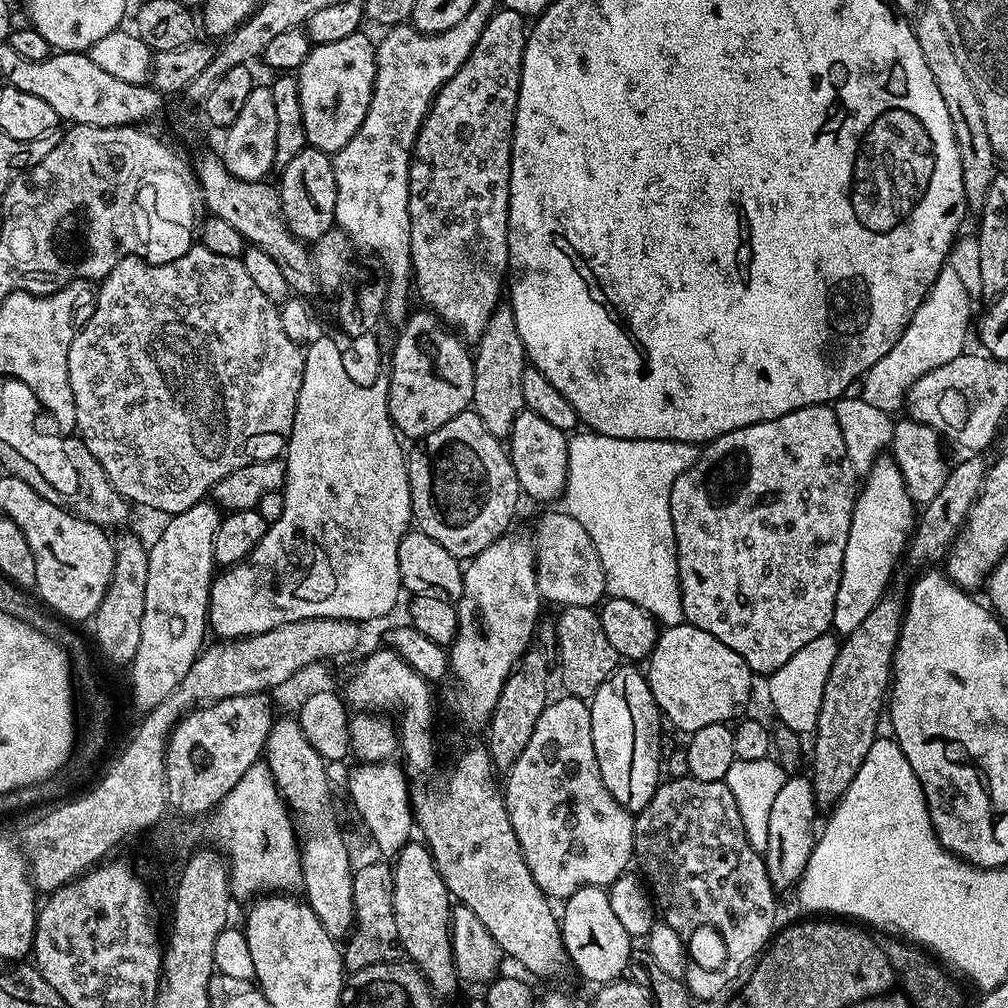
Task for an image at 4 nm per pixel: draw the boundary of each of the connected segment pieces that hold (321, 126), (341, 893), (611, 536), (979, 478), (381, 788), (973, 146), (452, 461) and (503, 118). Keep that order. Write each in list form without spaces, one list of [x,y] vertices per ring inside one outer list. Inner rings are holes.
[[[359,31],[339,42],[315,45],[299,66],[304,139],[319,152],[340,152],[342,146],[354,138],[358,126],[362,126],[366,118],[376,77],[376,50],[374,40],[364,35],[363,31]]]
[[[292,718],[284,720],[277,719],[271,728],[265,744],[264,760],[271,770],[275,780],[276,788],[289,807],[293,817],[293,823],[300,835],[300,873],[301,885],[306,894],[305,901],[311,906],[319,921],[325,927],[326,932],[335,940],[345,939],[353,924],[355,916],[353,914],[353,878],[354,864],[350,862],[350,854],[346,842],[338,828],[334,818],[334,810],[330,804],[330,782],[326,772],[327,763],[324,758],[314,750],[309,740],[305,738],[299,721]]]
[[[580,430],[568,436],[568,484],[564,487],[562,500],[563,503],[568,503],[565,504],[567,512],[575,520],[582,522],[582,530],[590,534],[590,542],[594,542],[594,550],[598,550],[598,558],[602,558],[607,595],[626,598],[626,602],[634,602],[634,606],[642,606],[642,610],[649,612],[657,622],[664,626],[685,623],[680,579],[678,578],[678,562],[676,561],[676,539],[670,518],[670,494],[674,482],[696,461],[697,455],[697,445],[677,440],[627,440],[626,438],[610,438],[591,430]]]
[[[972,454],[968,459],[960,464],[954,464],[950,469],[947,480],[942,489],[926,504],[919,513],[917,523],[913,529],[913,534],[909,539],[909,545],[905,551],[903,560],[896,566],[889,585],[880,600],[875,604],[874,609],[866,616],[865,621],[858,628],[843,637],[839,643],[834,658],[834,665],[830,668],[830,673],[824,686],[822,694],[822,704],[820,704],[819,716],[814,731],[816,738],[814,742],[814,752],[810,754],[810,779],[817,807],[819,809],[830,810],[839,803],[846,790],[853,781],[854,774],[861,769],[862,762],[865,761],[866,754],[870,752],[870,746],[878,738],[876,728],[878,720],[884,712],[885,698],[887,697],[891,683],[892,655],[895,652],[897,639],[900,636],[900,626],[907,608],[907,594],[911,591],[913,581],[920,572],[931,567],[934,562],[945,559],[952,541],[956,539],[957,533],[967,523],[969,510],[980,496],[984,488],[984,480],[987,476],[988,462],[980,454]]]
[[[384,761],[382,763],[370,763],[355,765],[355,769],[348,778],[348,792],[357,807],[356,810],[368,828],[380,853],[395,857],[401,849],[409,843],[411,832],[414,832],[415,816],[412,814],[410,782],[405,769],[395,761]]]
[[[921,11],[915,17],[914,31],[918,38],[918,47],[922,49],[922,58],[926,58],[926,67],[934,77],[934,82],[938,85],[938,94],[942,94],[942,102],[946,102],[946,110],[950,114],[950,122],[962,162],[966,202],[969,209],[978,214],[984,209],[986,194],[998,175],[996,151],[990,146],[990,134],[986,134],[986,118],[982,118],[982,102],[978,102],[978,90],[974,90],[974,82],[970,82],[970,74],[966,74],[962,62],[958,62],[958,54],[954,54],[954,46],[950,46],[950,34],[946,34],[946,26],[942,26],[942,18],[938,18],[936,12]]]
[[[474,410],[459,412],[450,418],[450,422],[446,422],[446,426],[438,426],[438,430],[413,444],[416,445],[410,448],[406,459],[412,495],[412,518],[419,531],[434,538],[438,546],[446,546],[452,556],[471,558],[486,550],[486,546],[490,546],[513,527],[516,503],[522,500],[522,493],[512,457],[508,455],[501,437],[490,434]]]
[[[501,7],[493,12],[486,22],[474,50],[462,62],[462,66],[434,93],[432,104],[420,132],[416,136],[416,145],[412,148],[412,162],[408,165],[408,213],[410,214],[410,250],[412,251],[412,274],[414,288],[420,291],[427,307],[443,320],[449,328],[455,330],[465,341],[475,342],[480,339],[482,330],[486,330],[486,322],[490,322],[490,314],[501,303],[502,293],[506,288],[508,274],[508,179],[512,173],[512,128],[516,124],[516,107],[520,97],[520,75],[526,66],[526,51],[524,52],[525,17],[514,10]]]

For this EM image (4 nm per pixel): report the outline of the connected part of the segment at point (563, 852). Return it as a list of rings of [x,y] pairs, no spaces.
[[[561,695],[561,700],[553,699],[542,710],[542,718],[538,718],[534,734],[530,734],[530,742],[526,742],[526,750],[522,750],[522,754],[518,754],[518,758],[512,763],[512,767],[507,769],[508,785],[503,785],[504,805],[508,808],[508,817],[514,826],[514,834],[518,838],[518,846],[524,855],[526,866],[530,870],[530,874],[534,878],[534,882],[538,882],[538,886],[543,890],[544,895],[549,898],[567,898],[576,893],[579,888],[586,886],[611,886],[615,880],[620,879],[629,871],[628,863],[631,865],[634,860],[632,851],[632,825],[634,823],[633,813],[627,812],[618,801],[610,794],[610,790],[606,790],[606,786],[602,782],[602,774],[598,770],[598,758],[594,754],[594,738],[590,730],[590,704],[587,699],[578,696]]]

